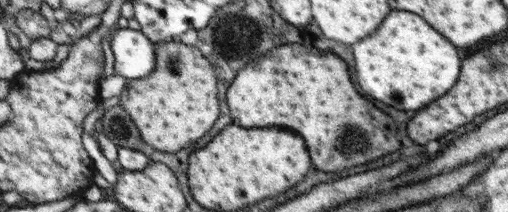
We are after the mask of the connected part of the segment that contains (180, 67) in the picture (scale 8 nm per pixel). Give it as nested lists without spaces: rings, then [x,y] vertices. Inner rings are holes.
[[[176,39],[157,43],[158,70],[153,70],[154,74],[150,74],[150,78],[142,78],[134,82],[134,86],[130,84],[132,80],[128,80],[128,84],[123,88],[128,98],[120,98],[120,104],[130,114],[130,118],[136,122],[142,138],[150,146],[162,152],[178,152],[180,148],[186,148],[190,142],[196,142],[202,136],[206,136],[206,132],[216,122],[220,114],[220,108],[218,108],[220,102],[218,102],[218,90],[216,90],[218,78],[210,62],[200,54],[201,50],[198,47],[187,45]]]

